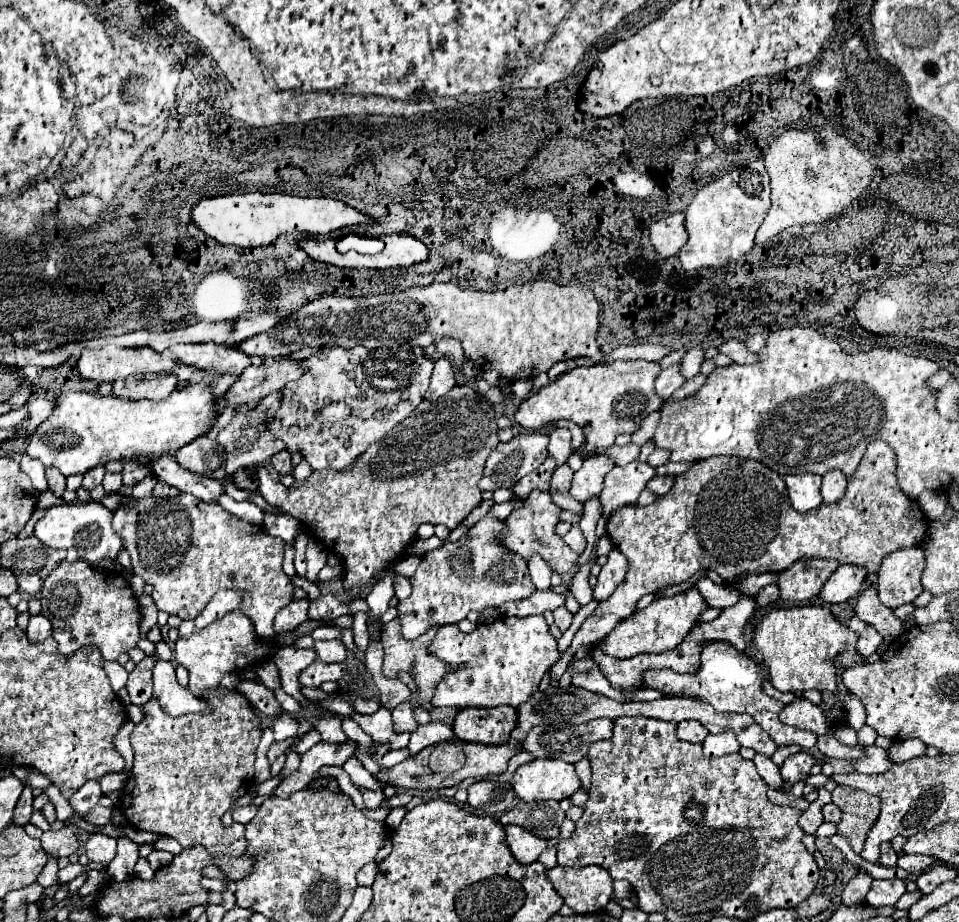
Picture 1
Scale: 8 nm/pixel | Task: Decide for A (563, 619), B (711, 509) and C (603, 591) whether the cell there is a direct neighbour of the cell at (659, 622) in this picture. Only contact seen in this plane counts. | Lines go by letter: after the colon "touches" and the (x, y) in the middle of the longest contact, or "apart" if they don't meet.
A: apart
B: touches (618, 624)
C: apart

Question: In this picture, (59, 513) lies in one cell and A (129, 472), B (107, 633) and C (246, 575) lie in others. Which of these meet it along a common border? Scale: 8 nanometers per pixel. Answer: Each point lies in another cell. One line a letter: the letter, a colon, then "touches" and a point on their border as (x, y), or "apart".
A: apart
B: touches (88, 561)
C: touches (116, 530)

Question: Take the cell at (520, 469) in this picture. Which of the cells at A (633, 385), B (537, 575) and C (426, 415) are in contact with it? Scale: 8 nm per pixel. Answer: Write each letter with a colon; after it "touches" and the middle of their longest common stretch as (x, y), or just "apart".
A: touches (535, 429)
B: apart
C: touches (484, 467)

